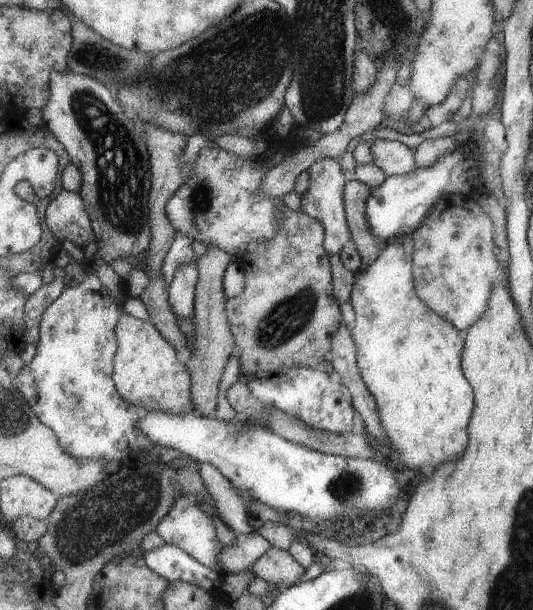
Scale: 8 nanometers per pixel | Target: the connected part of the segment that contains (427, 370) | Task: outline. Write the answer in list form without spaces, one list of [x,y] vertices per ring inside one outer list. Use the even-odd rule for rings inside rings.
[[[410,235],[398,236],[399,240],[391,240],[388,245],[376,256],[376,259],[366,268],[357,272],[355,281],[352,284],[352,291],[350,292],[350,304],[355,313],[355,318],[351,322],[351,334],[356,348],[356,363],[360,372],[361,380],[365,383],[367,390],[373,395],[375,406],[378,412],[378,419],[380,425],[389,438],[387,449],[395,452],[398,458],[407,468],[419,470],[423,468],[423,463],[429,464],[429,468],[437,468],[433,464],[441,464],[443,460],[453,461],[457,456],[463,454],[468,445],[468,432],[469,420],[473,414],[474,408],[474,393],[473,387],[467,384],[465,380],[466,375],[461,374],[461,346],[463,341],[459,338],[459,333],[453,324],[449,324],[447,319],[441,318],[435,314],[430,307],[426,305],[417,295],[414,289],[413,281],[413,254],[414,242]]]

